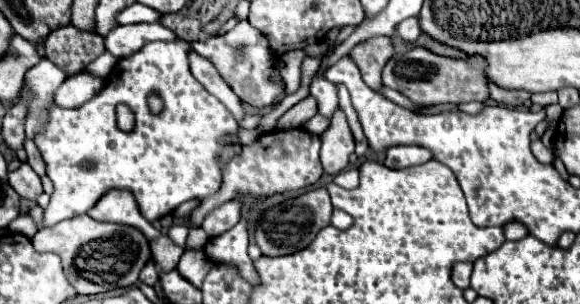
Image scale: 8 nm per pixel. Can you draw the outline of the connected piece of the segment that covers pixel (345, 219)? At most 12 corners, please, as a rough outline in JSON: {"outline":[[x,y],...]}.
{"outline":[[333,209],[333,227],[351,227],[353,217],[341,209]]}

